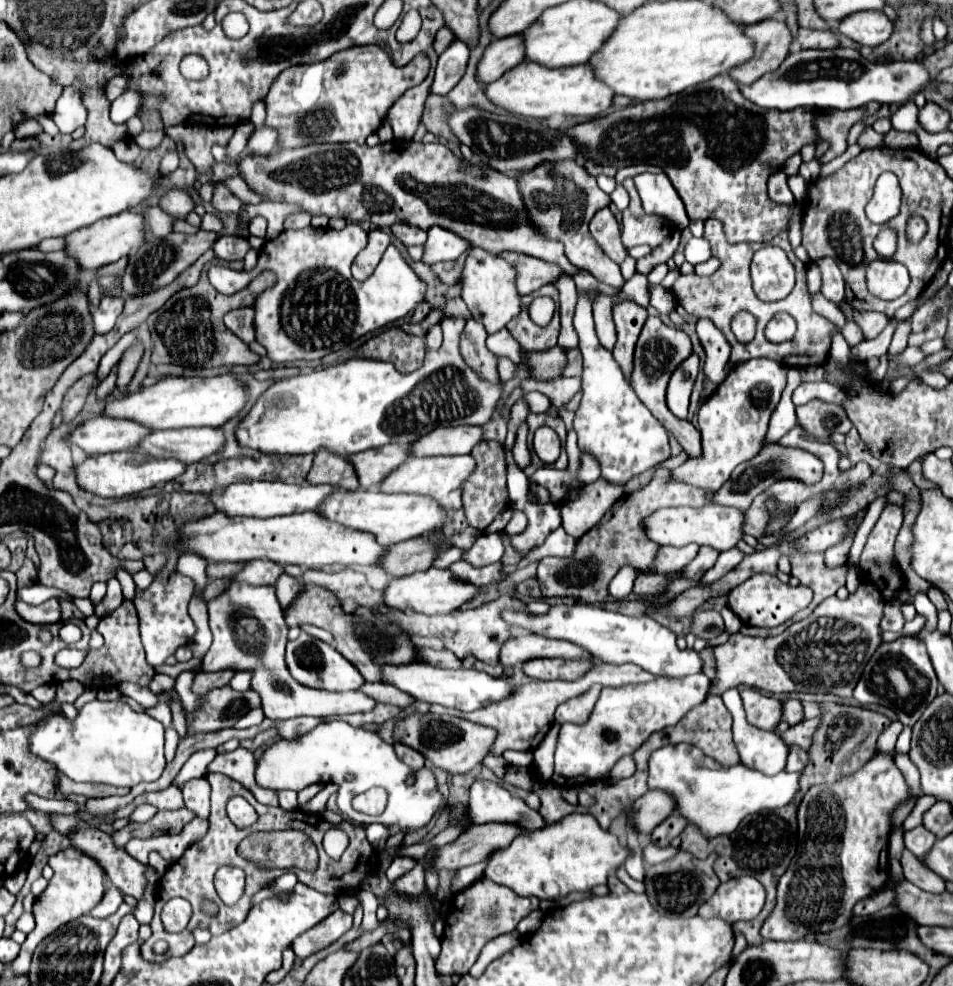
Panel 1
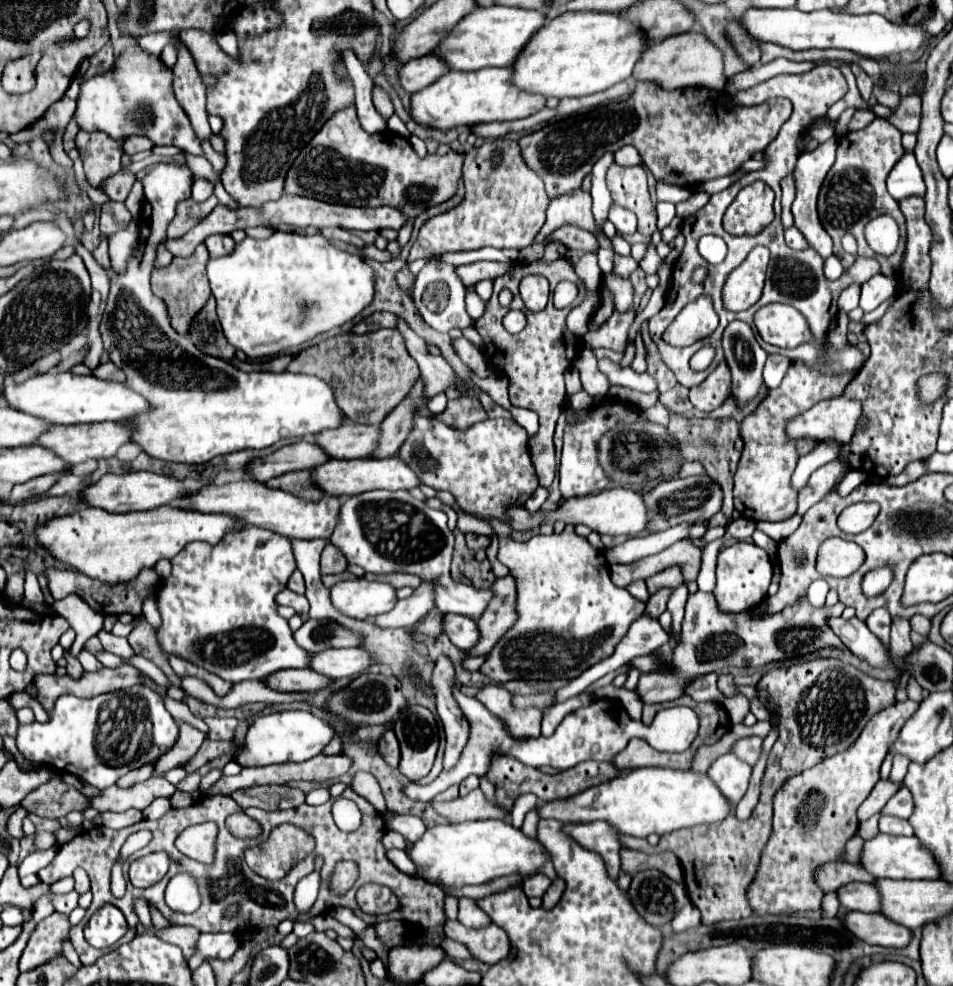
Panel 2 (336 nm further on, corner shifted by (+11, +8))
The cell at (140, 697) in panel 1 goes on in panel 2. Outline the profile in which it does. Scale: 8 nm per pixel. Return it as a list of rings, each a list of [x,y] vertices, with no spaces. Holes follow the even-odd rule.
[[[82,650],[80,656],[78,656],[78,660],[80,660],[80,664],[82,664],[82,668],[84,668],[86,672],[98,672],[98,670],[102,668],[102,664],[100,664],[88,650]]]

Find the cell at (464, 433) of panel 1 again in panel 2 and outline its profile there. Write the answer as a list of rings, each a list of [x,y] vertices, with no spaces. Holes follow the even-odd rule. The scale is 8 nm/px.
[[[346,420],[340,428],[320,432],[314,438],[324,452],[338,460],[356,460],[356,458],[370,458],[378,446],[378,426],[354,424]]]

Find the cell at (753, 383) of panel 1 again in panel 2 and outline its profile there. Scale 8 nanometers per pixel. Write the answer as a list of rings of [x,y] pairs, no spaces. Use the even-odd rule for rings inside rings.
[[[734,320],[726,326],[724,336],[722,336],[722,348],[724,348],[724,356],[726,356],[726,364],[732,372],[732,398],[738,406],[738,410],[744,410],[750,402],[754,402],[760,392],[764,390],[764,378],[762,378],[762,370],[766,364],[768,354],[760,348],[760,344],[756,342],[752,330],[748,324]]]

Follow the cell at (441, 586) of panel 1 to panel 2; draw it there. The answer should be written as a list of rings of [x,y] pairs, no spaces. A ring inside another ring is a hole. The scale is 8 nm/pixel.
[[[354,578],[332,586],[332,604],[352,618],[374,618],[390,612],[396,602],[396,588],[388,582]]]

